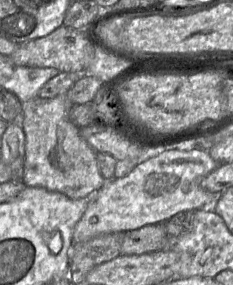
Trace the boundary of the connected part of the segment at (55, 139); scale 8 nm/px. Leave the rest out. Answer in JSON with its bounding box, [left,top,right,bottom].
[21,93,107,198]

